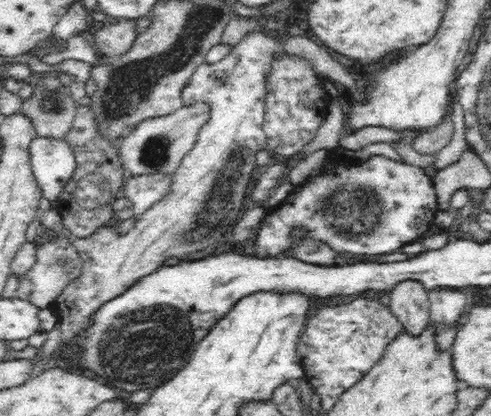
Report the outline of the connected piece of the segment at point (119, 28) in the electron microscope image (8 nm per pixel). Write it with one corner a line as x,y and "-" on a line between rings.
125,19
112,21
98,29
91,39
98,54
105,54
114,59
128,52
138,35
136,20

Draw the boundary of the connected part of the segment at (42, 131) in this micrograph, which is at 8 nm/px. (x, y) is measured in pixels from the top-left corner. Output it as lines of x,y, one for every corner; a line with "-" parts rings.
44,73
32,81
32,96
23,100
18,113
32,121
38,135
64,139
78,107
69,87
56,74

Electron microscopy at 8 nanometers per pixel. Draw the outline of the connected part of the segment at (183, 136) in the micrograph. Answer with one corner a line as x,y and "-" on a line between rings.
194,102
170,114
139,122
120,138
116,148
125,174
132,177
152,173
172,174
195,145
199,130
210,118
209,112
210,107
205,102

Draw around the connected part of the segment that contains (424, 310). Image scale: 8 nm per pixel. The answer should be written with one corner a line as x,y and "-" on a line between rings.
408,280
400,282
388,294
389,308
402,323
405,332
421,336
430,326
430,299
424,286
418,281

